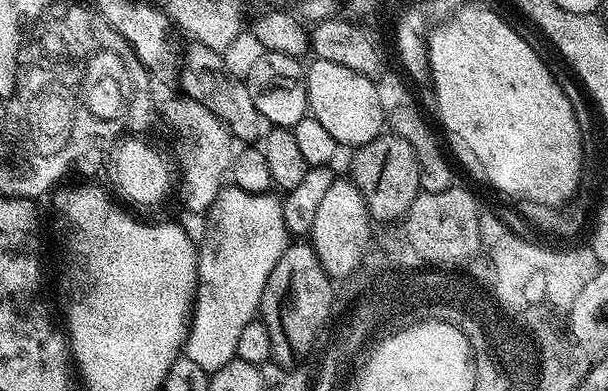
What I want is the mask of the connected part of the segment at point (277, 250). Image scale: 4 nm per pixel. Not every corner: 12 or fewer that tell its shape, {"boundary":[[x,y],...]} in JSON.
{"boundary":[[222,187],[183,356],[236,358],[291,243],[282,198]]}

